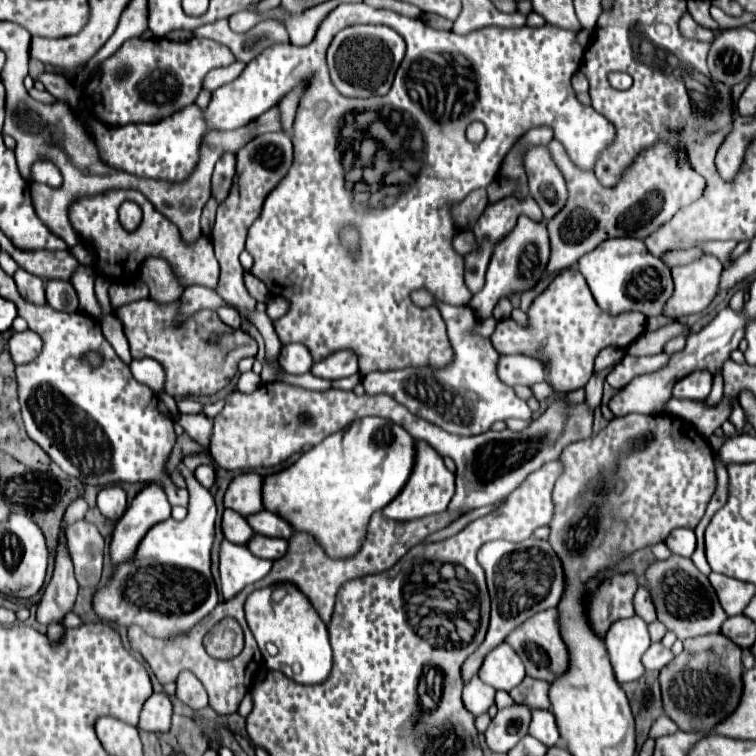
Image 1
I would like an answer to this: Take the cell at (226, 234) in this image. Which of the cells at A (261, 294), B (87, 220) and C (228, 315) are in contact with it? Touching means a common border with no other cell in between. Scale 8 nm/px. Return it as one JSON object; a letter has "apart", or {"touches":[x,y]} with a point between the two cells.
{"A":{"touches":[246,289]},"B":{"touches":[217,261]},"C":{"touches":[237,310]}}

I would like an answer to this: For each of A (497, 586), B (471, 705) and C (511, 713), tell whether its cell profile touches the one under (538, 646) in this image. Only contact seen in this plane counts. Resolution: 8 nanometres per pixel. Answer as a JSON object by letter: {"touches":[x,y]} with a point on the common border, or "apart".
{"A":{"touches":[528,618]},"B":"apart","C":"apart"}

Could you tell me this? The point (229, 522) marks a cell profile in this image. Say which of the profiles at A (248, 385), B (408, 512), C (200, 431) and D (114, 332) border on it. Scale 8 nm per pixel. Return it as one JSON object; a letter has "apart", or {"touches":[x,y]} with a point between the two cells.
{"A":"apart","B":"apart","C":"apart","D":"apart"}

